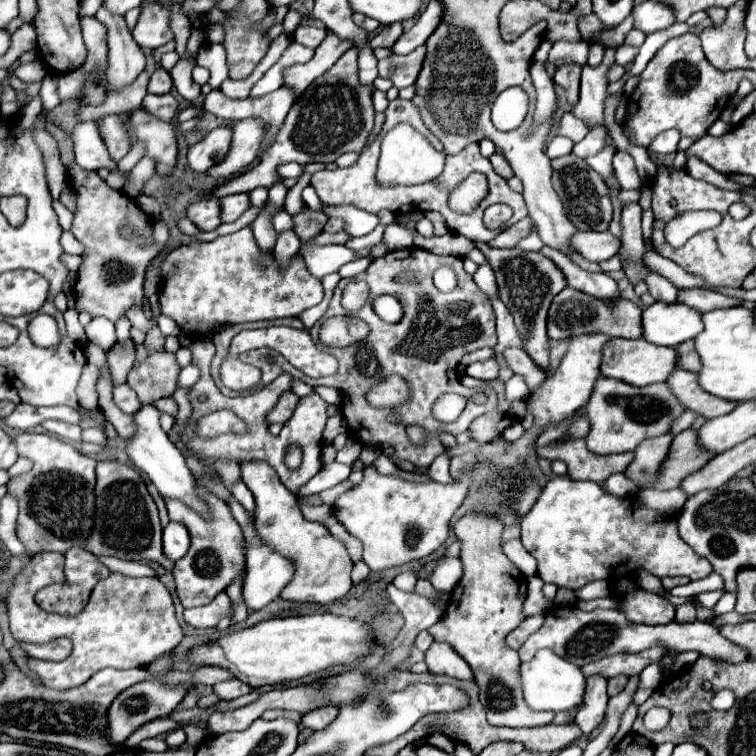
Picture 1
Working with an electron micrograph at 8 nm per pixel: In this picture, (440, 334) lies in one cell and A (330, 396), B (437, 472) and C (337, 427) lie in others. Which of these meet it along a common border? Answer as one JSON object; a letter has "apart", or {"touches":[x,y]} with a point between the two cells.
{"A":{"touches":[332,387]},"B":{"touches":[435,458]},"C":{"touches":[347,421]}}

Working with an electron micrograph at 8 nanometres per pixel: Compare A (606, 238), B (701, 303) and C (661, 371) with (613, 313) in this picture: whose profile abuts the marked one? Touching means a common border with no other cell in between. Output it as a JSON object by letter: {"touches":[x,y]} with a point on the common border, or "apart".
{"A":"apart","B":"apart","C":{"touches":[624,337]}}

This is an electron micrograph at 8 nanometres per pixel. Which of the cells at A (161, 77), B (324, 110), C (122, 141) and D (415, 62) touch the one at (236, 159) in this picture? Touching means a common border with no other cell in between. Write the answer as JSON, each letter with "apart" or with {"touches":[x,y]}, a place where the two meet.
{"A":"apart","B":{"touches":[233,178]},"C":"apart","D":"apart"}

